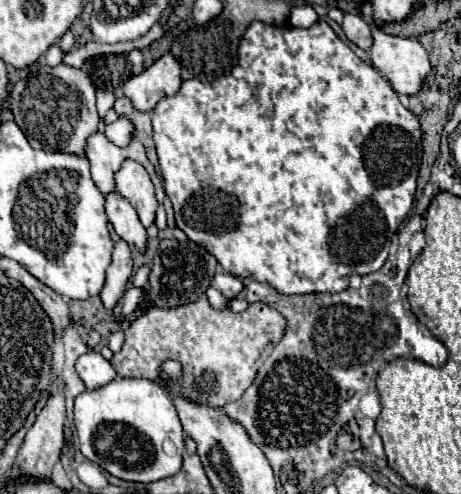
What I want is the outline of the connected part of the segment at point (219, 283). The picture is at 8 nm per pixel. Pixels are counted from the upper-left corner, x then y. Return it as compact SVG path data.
M221 271L213 277L211 285L215 289L219 289L227 299L233 299L243 289L243 281L241 279L237 279L235 275L229 275L229 273L221 273Z

